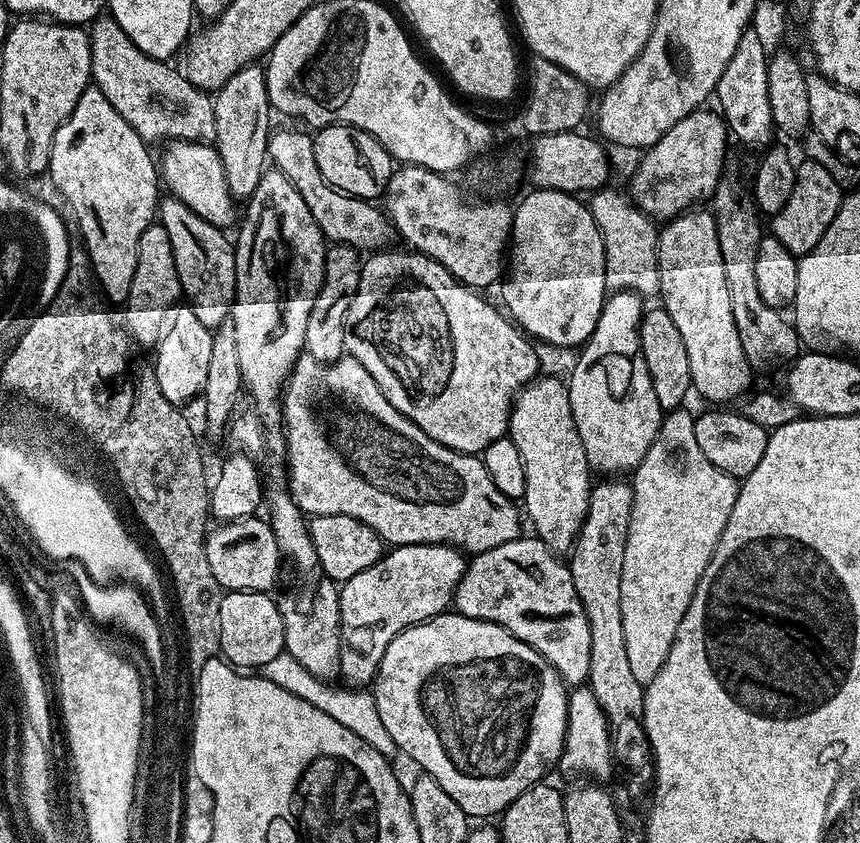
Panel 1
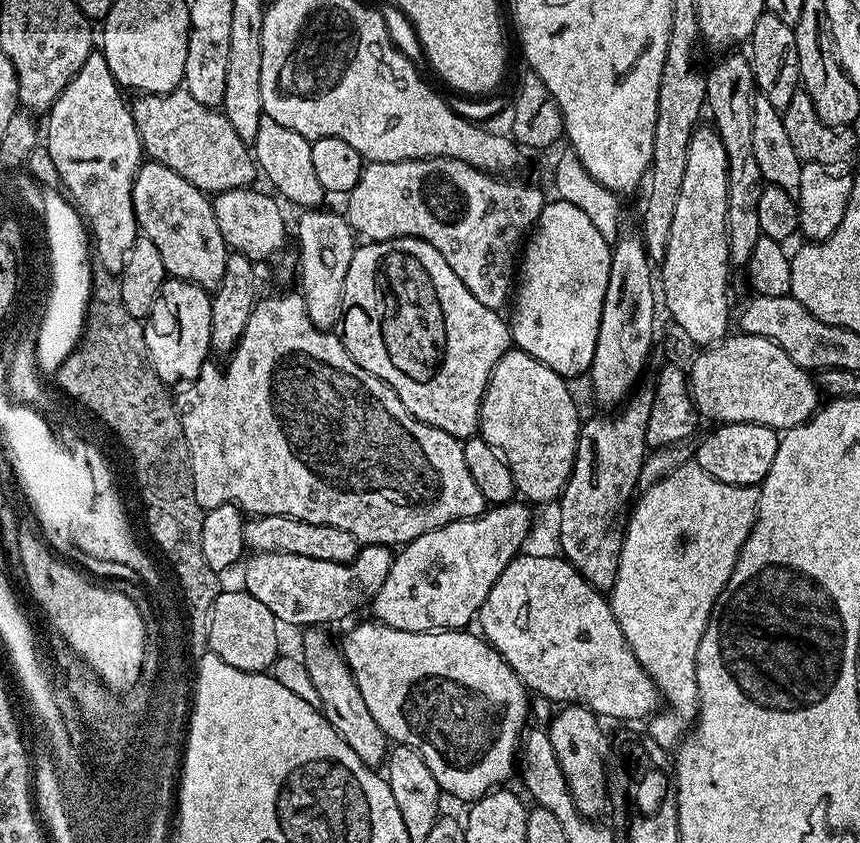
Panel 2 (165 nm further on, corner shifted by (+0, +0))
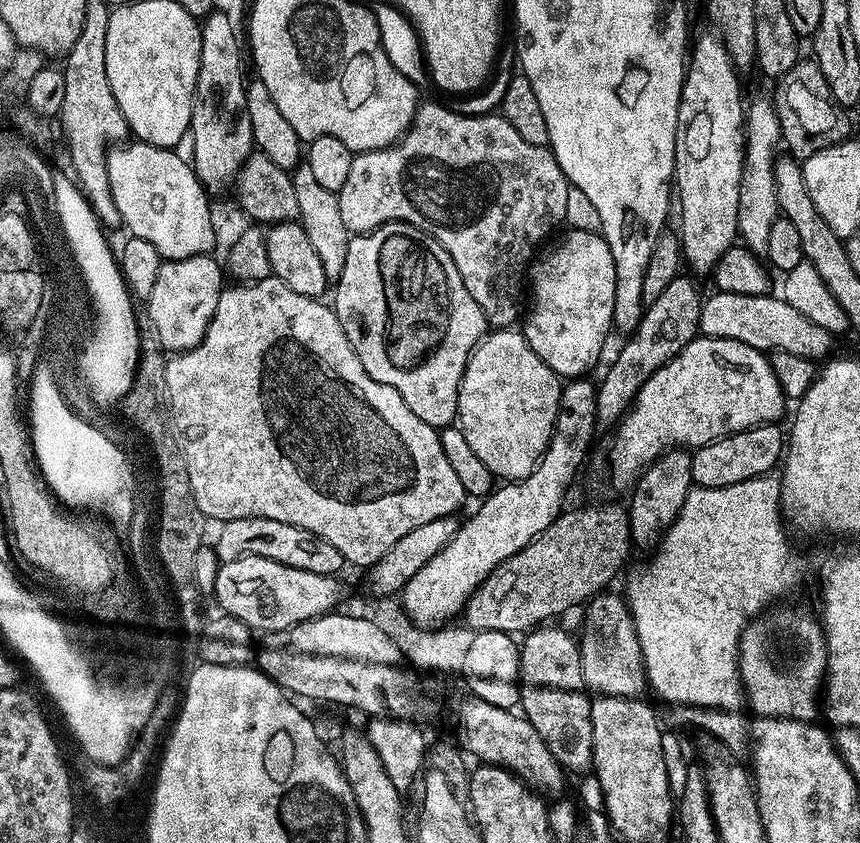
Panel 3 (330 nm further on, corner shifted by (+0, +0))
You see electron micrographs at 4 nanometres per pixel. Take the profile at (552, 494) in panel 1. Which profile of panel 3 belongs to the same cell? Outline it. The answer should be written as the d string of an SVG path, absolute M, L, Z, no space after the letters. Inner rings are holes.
M489 331L468 355L466 370L460 379L456 420L462 434L466 434L466 442L470 442L480 461L486 462L493 477L511 482L526 478L535 470L550 442L550 434L558 418L561 387L561 377L557 376L554 370L550 370L550 366L546 366L546 362L542 362L542 358L538 358L534 350L530 350L523 331Z

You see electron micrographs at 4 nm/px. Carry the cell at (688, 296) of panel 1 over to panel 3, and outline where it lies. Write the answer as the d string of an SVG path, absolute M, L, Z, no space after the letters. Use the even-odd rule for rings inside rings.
M708 30L705 36L695 37L694 43L690 48L690 55L686 60L686 75L682 94L680 95L680 105L678 106L678 130L676 131L676 170L674 173L674 192L680 195L680 247L683 259L693 268L691 271L711 273L718 261L725 259L729 255L730 249L737 243L738 233L738 194L740 193L740 183L742 182L742 170L744 169L744 137L746 135L746 100L740 97L740 82L736 78L738 70L733 67L732 60L725 50L723 41L715 31Z

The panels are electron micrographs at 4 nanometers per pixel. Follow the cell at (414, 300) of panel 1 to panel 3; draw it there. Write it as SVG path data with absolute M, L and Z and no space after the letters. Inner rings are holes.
M384 224L372 232L353 235L348 241L346 266L335 281L334 311L350 346L358 354L358 362L378 382L394 386L402 394L402 402L437 430L449 427L456 420L460 379L466 362L477 344L489 331L482 306L470 298L470 290L458 274L458 266L433 236L428 236L412 224Z

